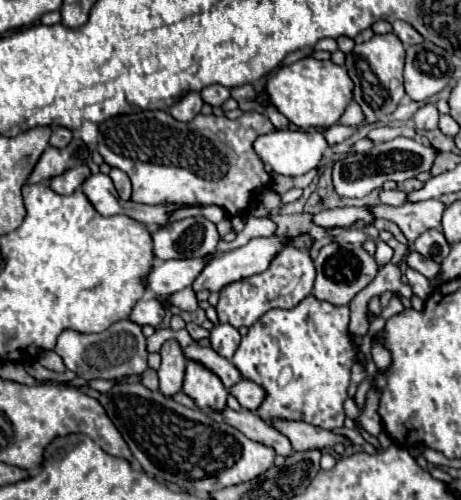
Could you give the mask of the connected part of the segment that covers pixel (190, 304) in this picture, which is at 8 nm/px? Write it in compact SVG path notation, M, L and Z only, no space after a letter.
M187 287L187 289L179 291L179 293L175 293L175 295L171 297L171 303L173 303L175 307L183 309L183 311L195 311L195 309L199 307L197 295L195 295L195 291L193 291L191 287Z

